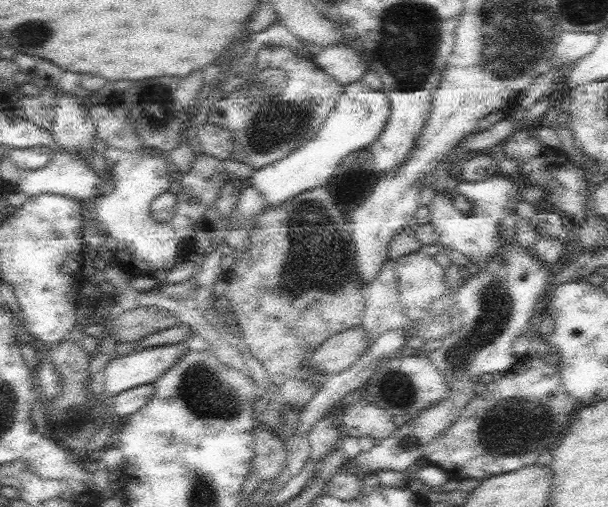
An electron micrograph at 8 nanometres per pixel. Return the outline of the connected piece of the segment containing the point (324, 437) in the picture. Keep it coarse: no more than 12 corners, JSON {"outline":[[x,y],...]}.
{"outline":[[342,400],[322,416],[306,434],[308,462],[340,446]]}

